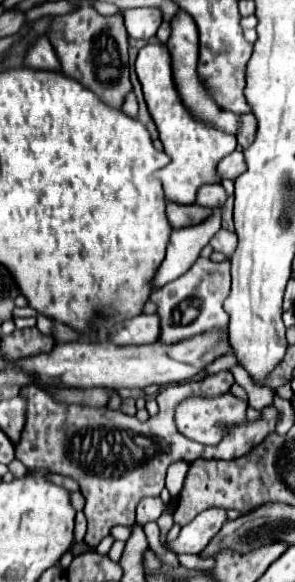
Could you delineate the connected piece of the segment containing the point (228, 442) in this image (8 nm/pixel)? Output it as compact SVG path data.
M220 371L216 375L210 375L202 381L188 381L188 383L180 383L180 385L168 385L164 387L158 395L158 415L150 417L146 423L140 423L136 417L130 417L122 411L112 411L108 407L102 409L94 409L94 407L82 407L82 405L64 405L64 403L54 403L54 399L50 399L50 395L46 395L46 391L42 391L36 385L28 385L20 389L20 397L26 401L26 425L22 431L22 439L16 445L16 457L26 465L26 469L48 469L50 473L60 473L64 477L72 477L78 485L80 491L86 499L86 507L84 507L84 515L88 519L88 531L84 537L84 543L90 549L96 549L98 543L110 535L110 529L116 525L134 525L134 517L136 517L136 505L140 499L144 497L158 497L160 491L164 489L164 477L166 477L166 469L170 463L178 461L178 459L186 459L186 461L194 461L194 459L236 459L246 455L250 449L254 449L268 433L274 431L276 421L278 421L278 411L274 407L266 407L262 411L262 419L258 419L258 423L246 423L240 427L234 427L218 445L202 445L196 441L190 441L188 437L184 437L174 421L174 411L176 405L188 397L216 397L230 391L231 386L235 383L234 377L230 371Z

